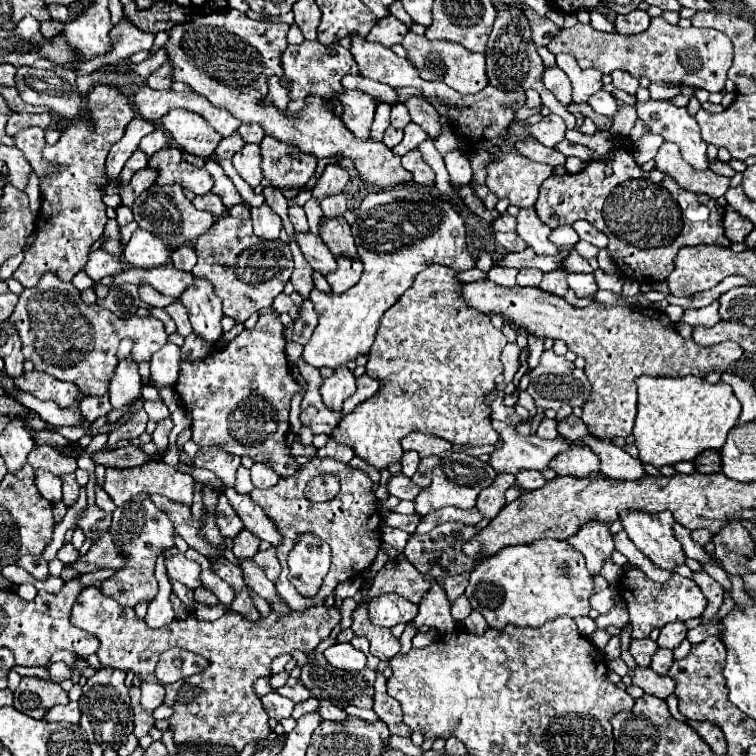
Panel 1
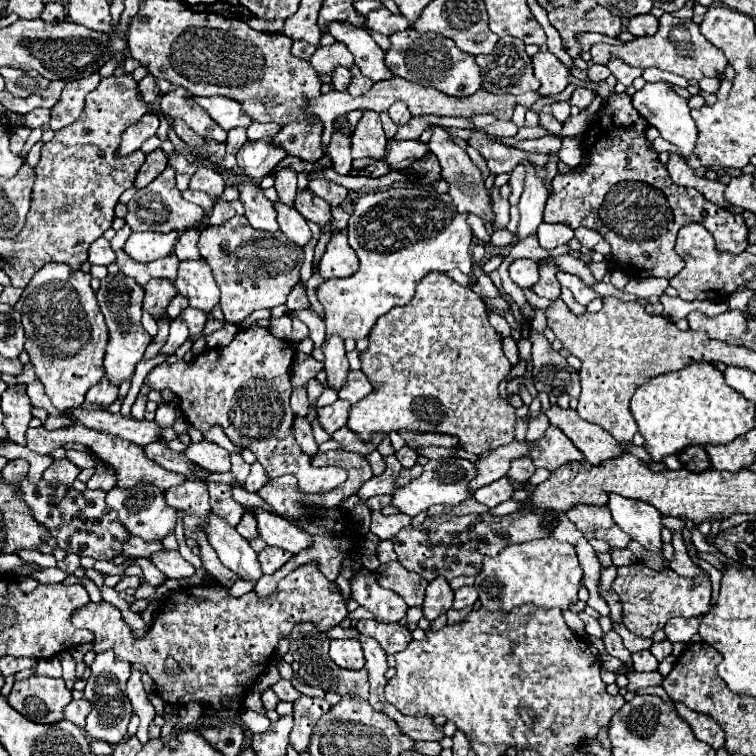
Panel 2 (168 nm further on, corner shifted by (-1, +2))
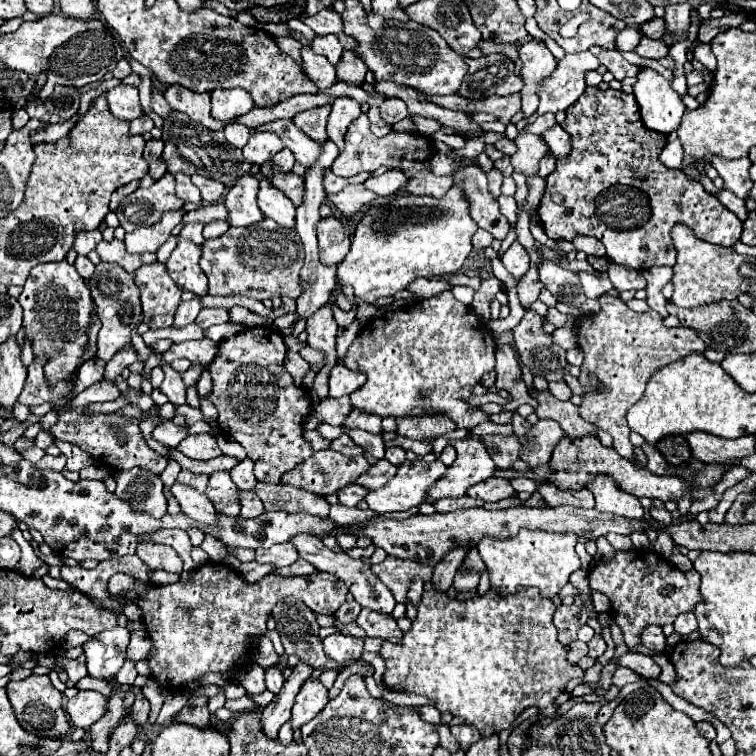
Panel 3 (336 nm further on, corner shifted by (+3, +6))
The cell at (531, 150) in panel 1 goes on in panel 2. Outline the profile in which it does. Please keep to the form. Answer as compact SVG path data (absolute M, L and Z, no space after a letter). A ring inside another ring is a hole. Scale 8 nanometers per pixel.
M476 130L476 134L468 140L468 144L472 148L476 148L484 156L484 160L488 164L488 170L492 174L512 172L512 168L516 164L520 164L522 160L528 160L528 162L532 162L536 166L546 166L548 160L550 160L550 154L526 152L526 150L520 150L520 148L506 146L506 144L496 142L496 140L490 140L484 130Z

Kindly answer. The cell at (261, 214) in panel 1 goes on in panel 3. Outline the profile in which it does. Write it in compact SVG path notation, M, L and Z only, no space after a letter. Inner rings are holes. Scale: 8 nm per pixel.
M252 174L242 176L226 194L224 206L228 210L228 224L230 226L250 226L264 218L256 204L258 180Z

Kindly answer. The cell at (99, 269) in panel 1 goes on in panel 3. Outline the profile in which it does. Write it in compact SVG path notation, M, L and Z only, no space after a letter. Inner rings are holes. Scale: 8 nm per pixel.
M90 230L90 232L78 232L74 236L74 250L82 256L86 256L88 252L92 252L96 248L96 244L102 242L102 232L100 230Z

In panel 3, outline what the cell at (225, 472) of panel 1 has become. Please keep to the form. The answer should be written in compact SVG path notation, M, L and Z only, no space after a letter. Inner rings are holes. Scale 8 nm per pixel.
M212 434L188 436L186 440L182 440L176 446L176 450L192 460L210 460L210 458L216 458L222 454L216 444L216 436L212 436Z

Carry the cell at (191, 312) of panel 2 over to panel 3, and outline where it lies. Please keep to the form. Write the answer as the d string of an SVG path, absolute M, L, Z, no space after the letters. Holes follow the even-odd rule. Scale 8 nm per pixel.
M204 308L200 312L200 316L196 318L196 324L200 328L208 328L208 326L214 326L214 324L224 324L228 320L230 320L228 308Z

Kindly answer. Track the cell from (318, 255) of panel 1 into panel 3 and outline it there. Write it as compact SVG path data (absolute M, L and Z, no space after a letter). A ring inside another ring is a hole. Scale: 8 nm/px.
M260 180L260 190L258 190L258 208L266 218L276 220L280 226L294 228L294 204L268 180Z

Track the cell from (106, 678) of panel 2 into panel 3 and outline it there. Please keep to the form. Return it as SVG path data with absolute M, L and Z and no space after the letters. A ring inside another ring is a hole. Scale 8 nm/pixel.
M122 626L104 630L92 636L92 640L84 642L82 648L86 654L90 676L100 680L114 678L126 660L128 642L130 642L130 632L128 628Z

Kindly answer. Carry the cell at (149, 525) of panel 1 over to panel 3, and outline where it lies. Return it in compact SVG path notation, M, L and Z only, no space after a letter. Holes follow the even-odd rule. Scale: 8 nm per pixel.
M132 468L132 470L118 472L114 480L118 484L114 494L120 500L130 502L132 508L148 512L156 518L166 514L166 498L162 494L164 484L156 474L144 468Z

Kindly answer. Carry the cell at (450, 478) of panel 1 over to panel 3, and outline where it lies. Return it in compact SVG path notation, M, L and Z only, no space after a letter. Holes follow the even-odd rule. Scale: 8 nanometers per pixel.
M416 458L414 462L406 460L402 466L398 466L396 476L388 484L378 490L370 490L364 500L376 514L414 508L424 502L428 486L432 486L444 472L446 466L440 460L430 464L422 458Z

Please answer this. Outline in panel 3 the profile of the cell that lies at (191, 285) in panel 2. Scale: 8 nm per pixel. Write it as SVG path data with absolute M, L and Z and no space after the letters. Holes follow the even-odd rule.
M178 236L178 244L172 250L166 268L170 278L188 292L194 292L198 296L206 296L208 294L208 280L198 264L202 256L202 248L198 244L192 244L192 240L186 240L182 236Z

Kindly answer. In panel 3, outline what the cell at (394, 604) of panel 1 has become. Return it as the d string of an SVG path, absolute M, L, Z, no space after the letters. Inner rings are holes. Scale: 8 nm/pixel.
M296 536L296 540L292 540L292 544L296 544L296 550L300 552L300 556L310 562L316 570L320 572L328 572L328 574L334 574L336 578L340 578L348 590L352 592L354 600L364 606L364 608L370 608L370 610L376 610L376 612L384 612L384 614L390 614L396 606L396 600L392 596L392 592L372 574L370 570L370 564L362 562L362 560L354 560L350 558L346 552L332 552L330 548L326 548L322 544L320 538L316 536Z

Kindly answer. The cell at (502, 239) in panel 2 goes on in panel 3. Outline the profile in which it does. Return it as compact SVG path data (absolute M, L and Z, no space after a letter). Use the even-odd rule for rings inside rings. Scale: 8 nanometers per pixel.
M478 230L474 236L472 236L472 246L476 250L482 250L482 248L488 248L492 244L492 236L488 236L488 232L484 230Z

